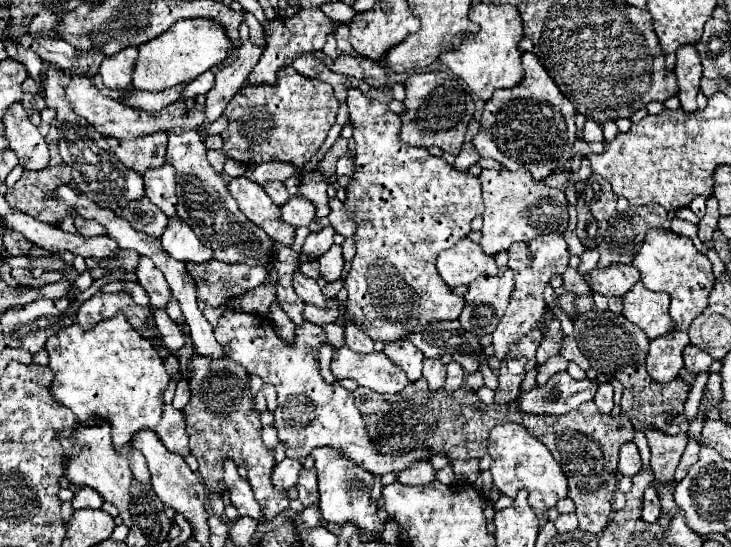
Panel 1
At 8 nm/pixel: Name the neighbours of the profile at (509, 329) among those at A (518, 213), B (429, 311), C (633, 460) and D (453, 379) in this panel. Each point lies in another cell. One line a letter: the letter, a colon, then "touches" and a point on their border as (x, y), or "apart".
A: touches (534, 237)
B: apart
C: apart
D: apart

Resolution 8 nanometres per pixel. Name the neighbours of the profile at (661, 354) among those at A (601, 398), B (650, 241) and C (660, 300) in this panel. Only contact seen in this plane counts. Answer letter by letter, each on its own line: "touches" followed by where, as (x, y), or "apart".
A: apart
B: touches (679, 330)
C: touches (660, 335)

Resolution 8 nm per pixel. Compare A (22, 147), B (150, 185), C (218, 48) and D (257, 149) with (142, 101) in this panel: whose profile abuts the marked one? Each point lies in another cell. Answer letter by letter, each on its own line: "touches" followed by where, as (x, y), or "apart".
A: apart
B: apart
C: touches (158, 91)
D: apart

